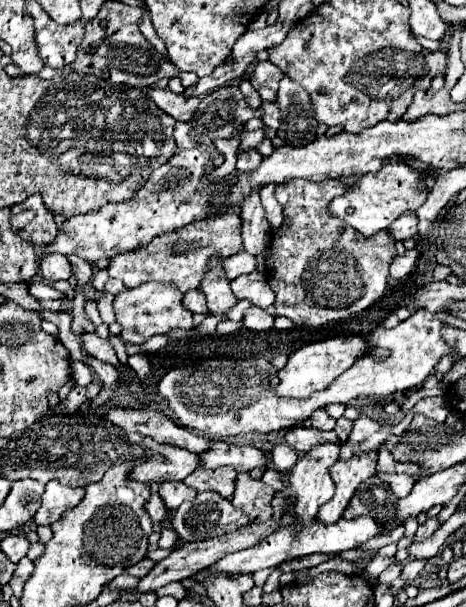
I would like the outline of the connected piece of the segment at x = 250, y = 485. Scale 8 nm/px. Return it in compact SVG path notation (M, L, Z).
M238 474L232 504L242 508L252 522L266 522L272 518L274 490L262 480L250 478L250 474Z

